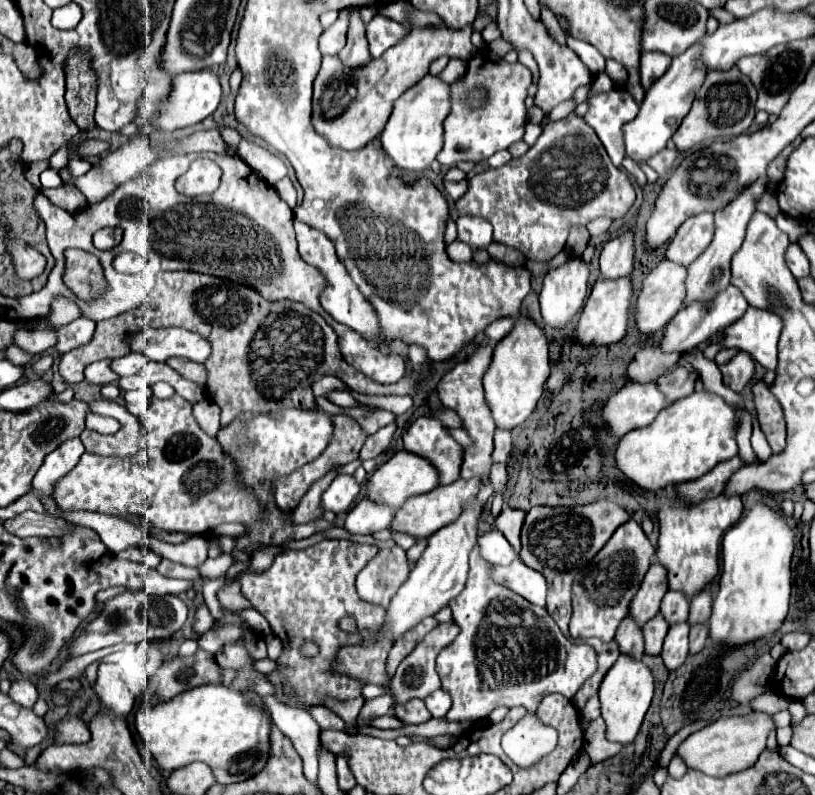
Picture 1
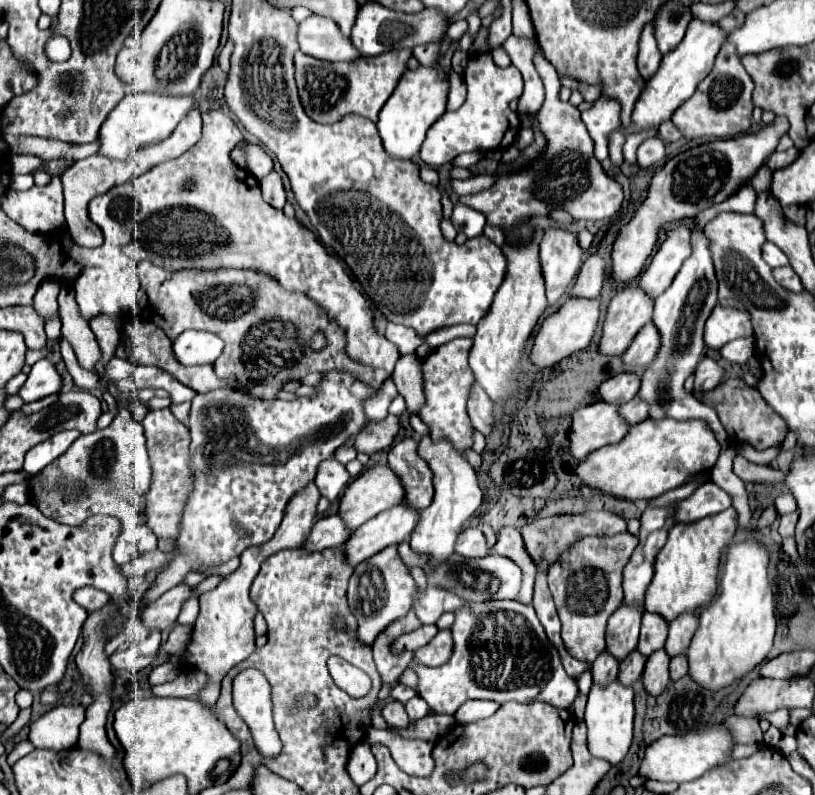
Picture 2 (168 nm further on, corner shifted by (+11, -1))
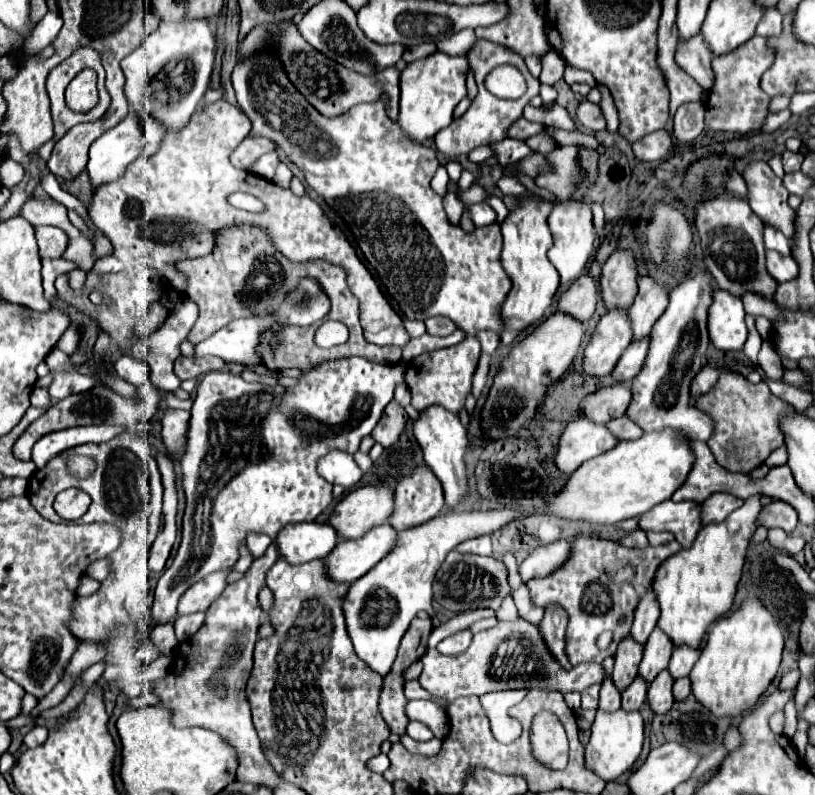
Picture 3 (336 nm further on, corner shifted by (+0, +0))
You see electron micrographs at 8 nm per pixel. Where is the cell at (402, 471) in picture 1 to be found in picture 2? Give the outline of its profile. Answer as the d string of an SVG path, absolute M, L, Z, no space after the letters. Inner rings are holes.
M374 465L370 469L366 469L360 477L356 477L344 491L342 499L340 499L340 515L342 519L352 527L360 527L362 523L370 521L372 517L376 517L378 513L394 507L398 501L404 501L404 483L402 479L392 471L390 465Z

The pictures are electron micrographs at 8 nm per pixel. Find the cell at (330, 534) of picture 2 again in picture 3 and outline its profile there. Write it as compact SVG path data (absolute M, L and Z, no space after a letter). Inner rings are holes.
M287 524L275 538L279 556L291 566L323 560L337 544L337 534L329 524Z

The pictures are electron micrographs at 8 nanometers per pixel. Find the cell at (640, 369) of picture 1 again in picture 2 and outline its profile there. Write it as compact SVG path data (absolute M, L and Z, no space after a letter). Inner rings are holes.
M624 371L600 385L600 395L604 401L616 401L616 405L624 405L640 391L640 375L632 371Z

